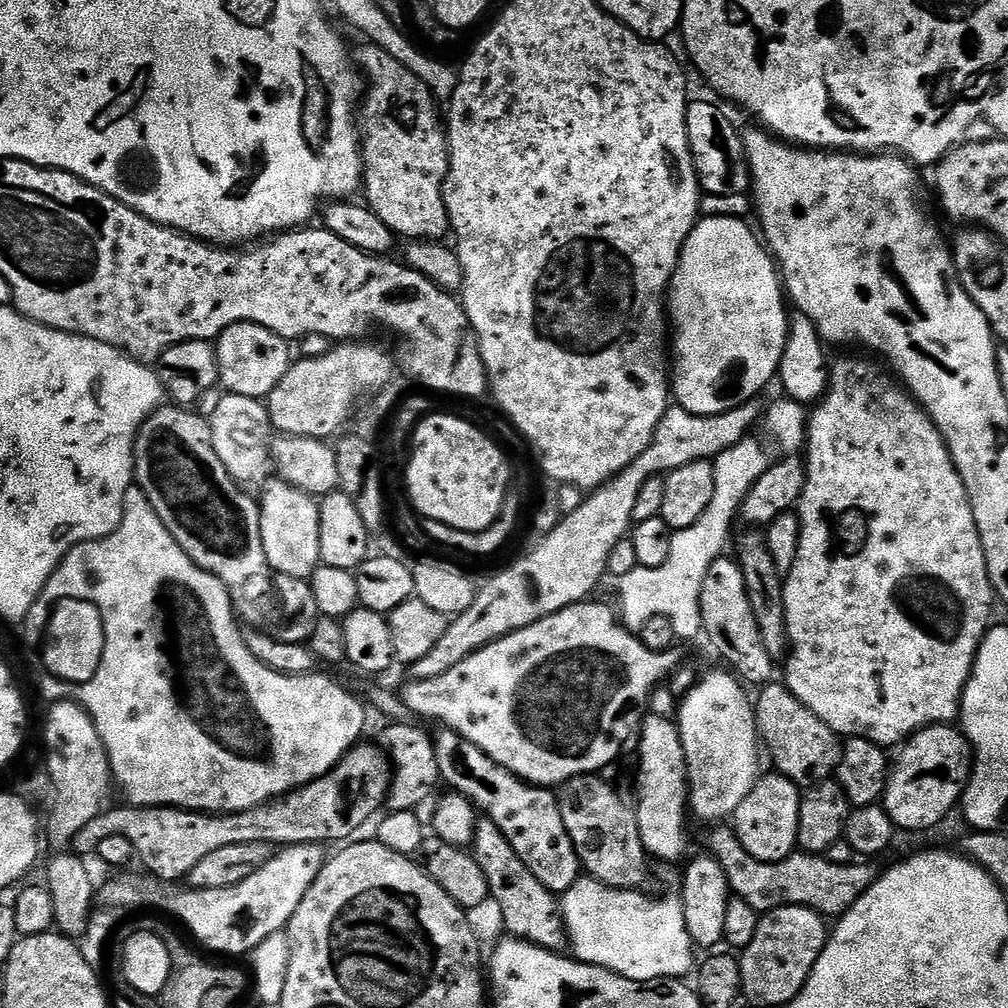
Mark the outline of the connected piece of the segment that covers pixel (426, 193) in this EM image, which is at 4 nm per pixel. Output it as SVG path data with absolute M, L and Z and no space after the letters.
M364 42L360 49L355 49L354 60L358 65L359 71L368 79L368 89L362 92L362 107L358 112L358 135L360 137L360 157L364 159L364 175L362 177L362 200L363 203L374 214L378 214L378 218L382 218L384 225L392 231L397 237L403 238L405 241L413 240L440 240L447 237L450 232L448 222L448 211L446 210L446 202L444 201L444 179L448 176L448 133L446 131L445 121L442 119L442 112L438 107L438 101L432 95L431 90L422 82L422 78L418 78L418 74L414 74L406 66L402 66L402 62L398 62L398 58L390 58L390 54L386 54L386 50L379 48L377 44Z

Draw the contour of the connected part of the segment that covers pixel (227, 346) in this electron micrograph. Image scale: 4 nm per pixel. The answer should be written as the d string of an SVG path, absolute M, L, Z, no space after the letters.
M257 324L230 326L216 337L214 347L218 380L223 391L261 401L271 394L278 382L282 382L289 364L294 360L294 356L288 353L289 341L274 334L274 330Z

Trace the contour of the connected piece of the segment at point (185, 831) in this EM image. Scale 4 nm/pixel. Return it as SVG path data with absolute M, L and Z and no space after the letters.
M361 742L355 744L322 778L285 796L241 812L191 812L188 808L163 808L121 803L121 808L105 807L78 834L70 845L81 858L91 857L106 838L126 838L136 851L136 860L149 868L161 882L183 881L205 857L226 846L262 843L269 846L346 842L378 810L387 797L391 783L390 757L383 747Z

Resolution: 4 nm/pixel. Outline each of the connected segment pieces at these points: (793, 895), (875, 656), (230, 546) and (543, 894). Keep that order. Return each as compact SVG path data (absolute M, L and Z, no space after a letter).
M735 827L713 828L716 829L708 836L707 851L722 866L731 895L742 898L742 902L754 906L754 910L761 914L779 908L781 904L789 904L809 908L825 918L839 918L854 906L854 902L858 902L858 898L862 898L862 894L866 894L866 890L870 890L878 875L878 868L872 865L875 863L839 864L830 862L827 855L803 850L793 852L777 864L762 862L742 846Z
M844 356L837 364L835 361L828 374L828 391L820 397L806 420L806 471L798 503L800 545L798 558L784 580L784 617L790 645L786 685L840 738L869 740L881 746L900 746L921 728L948 724L959 717L960 697L964 695L968 675L972 673L976 652L990 627L988 619L992 616L994 593L982 550L982 538L974 522L974 510L942 434L913 400L912 393L901 387L897 377L887 367L872 360Z
M161 406L144 419L136 435L135 483L150 498L158 518L170 530L170 534L186 550L186 554L202 570L214 574L228 588L235 611L241 617L257 616L264 620L272 612L268 595L274 592L274 573L268 565L266 550L262 546L260 529L260 506L243 492L245 490L232 479L215 454L209 421L196 410L181 406Z
M487 818L477 819L475 840L470 845L482 874L486 874L491 899L500 907L500 916L508 927L507 935L517 940L528 940L540 948L563 953L569 947L568 930L564 927L564 915L560 913L559 899L534 878L530 866L514 854L514 846Z

